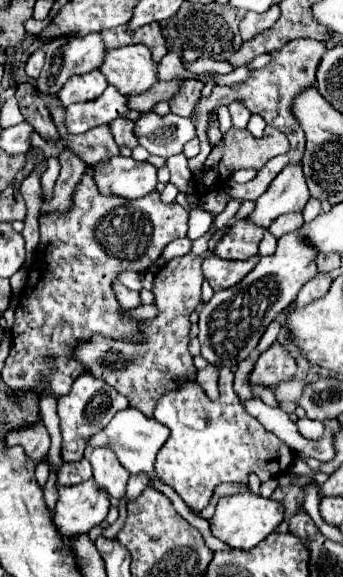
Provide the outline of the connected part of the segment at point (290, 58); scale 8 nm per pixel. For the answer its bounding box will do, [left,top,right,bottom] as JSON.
[192,38,326,200]

